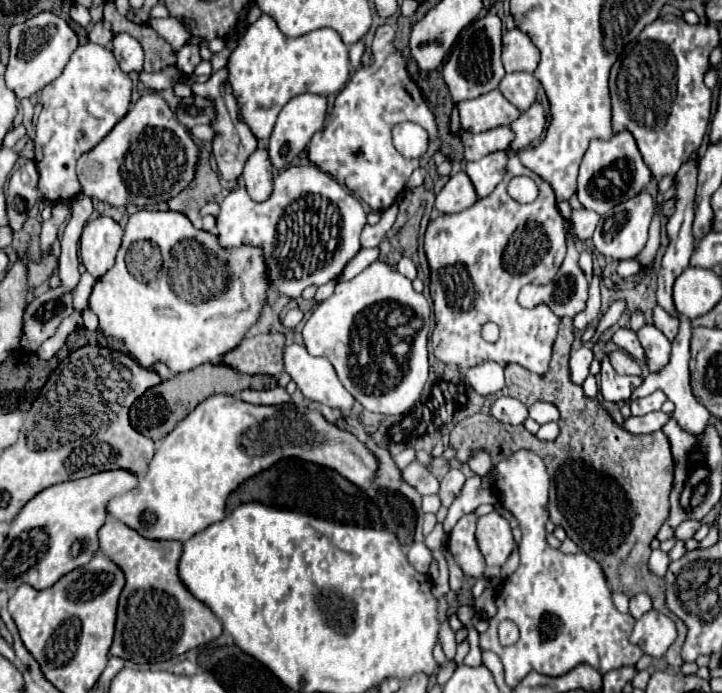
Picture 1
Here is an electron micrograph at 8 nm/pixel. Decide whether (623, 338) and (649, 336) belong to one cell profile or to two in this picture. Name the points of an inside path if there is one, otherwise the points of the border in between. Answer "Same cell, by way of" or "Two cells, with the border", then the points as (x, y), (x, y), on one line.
Two cells, with the border (636, 332), (640, 344), (643, 346), (645, 352), (645, 362), (643, 363)

